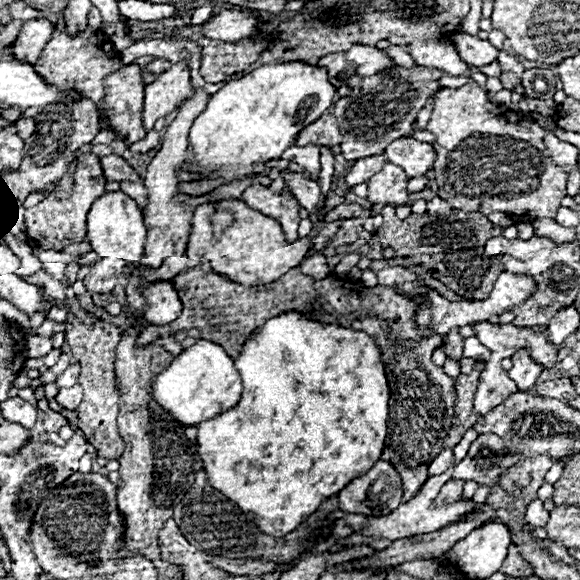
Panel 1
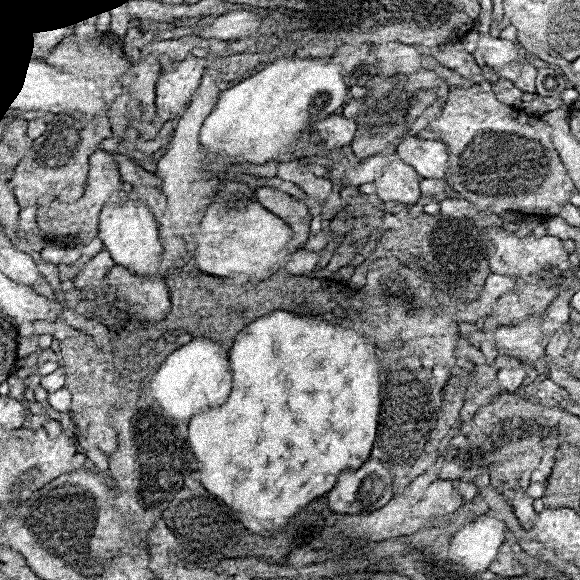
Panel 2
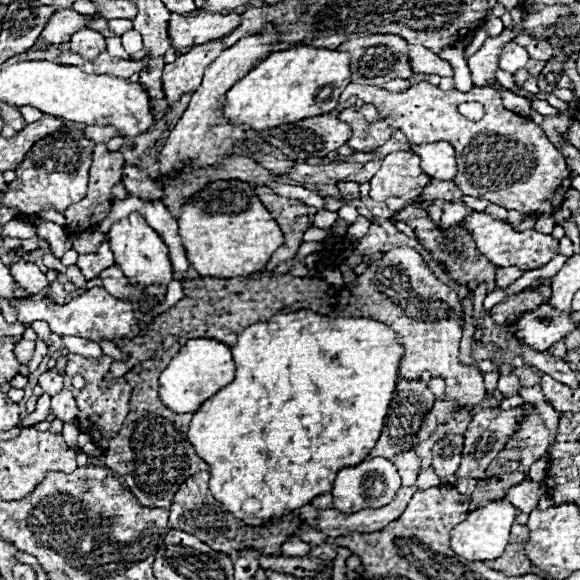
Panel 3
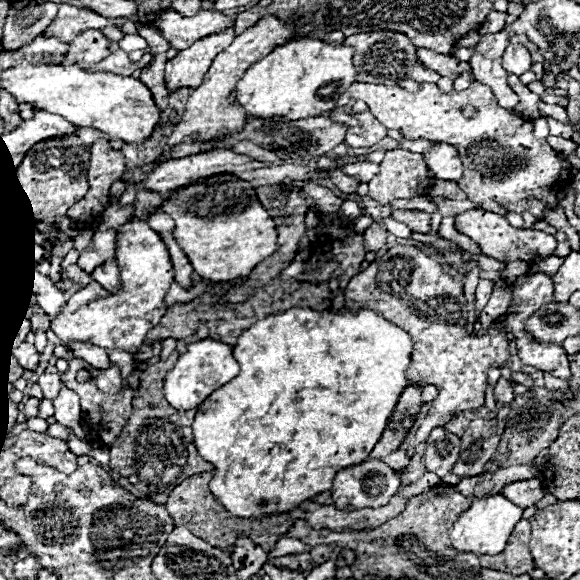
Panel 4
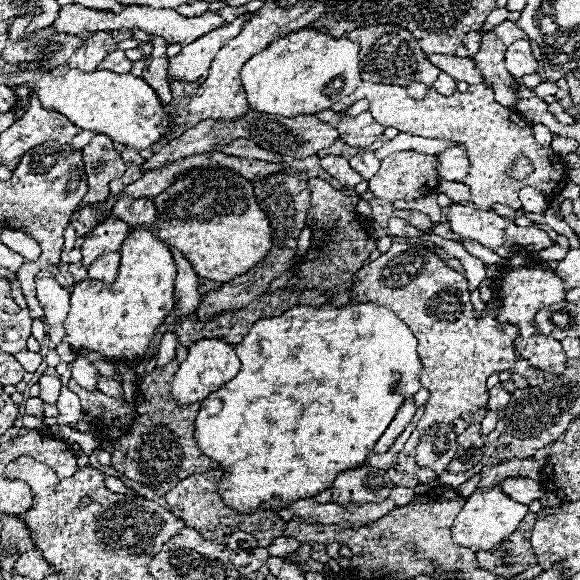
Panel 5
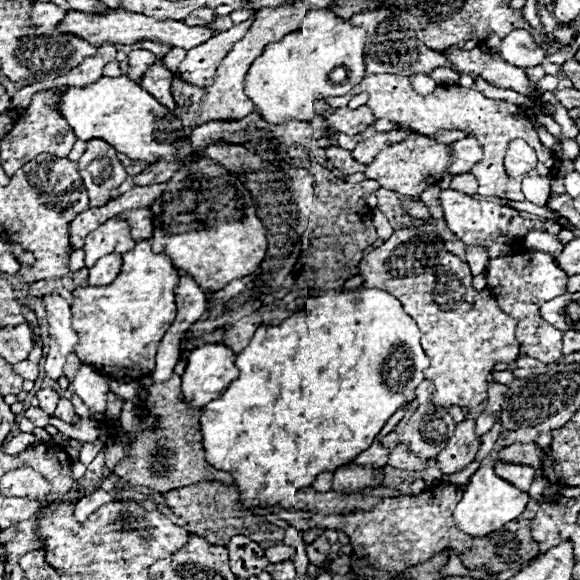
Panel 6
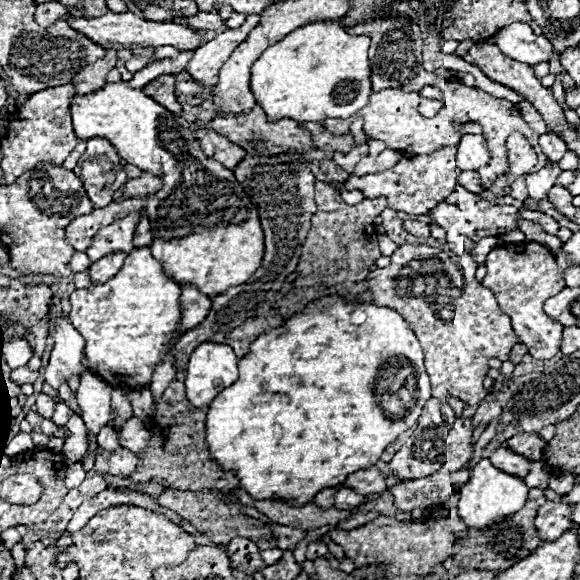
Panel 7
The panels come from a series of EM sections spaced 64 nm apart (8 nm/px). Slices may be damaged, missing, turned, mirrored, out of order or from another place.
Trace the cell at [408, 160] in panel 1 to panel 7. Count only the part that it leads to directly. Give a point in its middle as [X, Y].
[473, 154]

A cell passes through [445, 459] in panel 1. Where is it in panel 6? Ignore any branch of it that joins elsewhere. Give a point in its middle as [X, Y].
[378, 455]

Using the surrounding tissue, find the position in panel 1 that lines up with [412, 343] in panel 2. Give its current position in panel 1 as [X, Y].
[423, 343]

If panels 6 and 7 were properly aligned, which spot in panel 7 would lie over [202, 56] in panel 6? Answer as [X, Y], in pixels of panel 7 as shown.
[202, 59]

